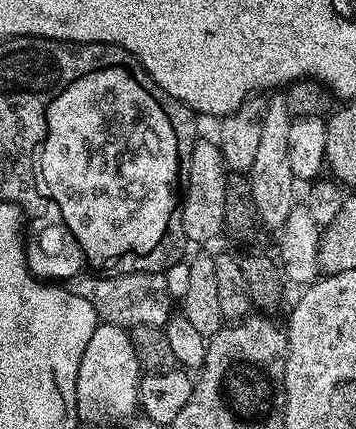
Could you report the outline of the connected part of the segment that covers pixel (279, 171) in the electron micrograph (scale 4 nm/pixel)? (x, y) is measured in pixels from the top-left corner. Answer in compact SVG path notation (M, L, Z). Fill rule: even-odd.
M277 95L274 101L268 102L263 119L263 136L255 154L255 163L251 163L248 171L248 179L251 183L251 195L253 196L253 211L256 220L266 230L276 231L287 219L287 215L293 210L295 198L293 198L293 185L295 178L291 171L291 163L287 159L287 135L291 131L291 118L285 109L284 96Z

